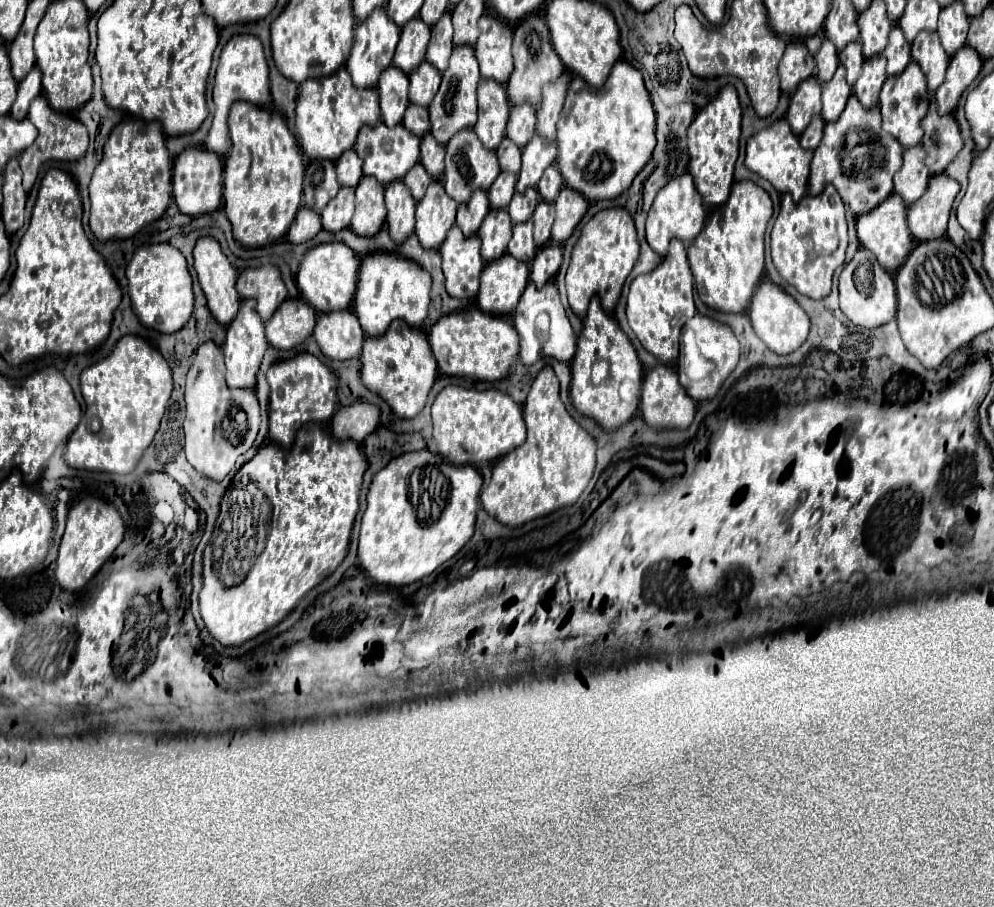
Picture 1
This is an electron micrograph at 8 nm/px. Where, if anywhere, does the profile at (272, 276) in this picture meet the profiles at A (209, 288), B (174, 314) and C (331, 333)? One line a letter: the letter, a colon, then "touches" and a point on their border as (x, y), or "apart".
A: touches (235, 286)
B: apart
C: apart

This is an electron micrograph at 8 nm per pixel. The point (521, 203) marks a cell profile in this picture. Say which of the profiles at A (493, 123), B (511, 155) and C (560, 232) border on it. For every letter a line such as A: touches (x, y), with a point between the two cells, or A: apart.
A: apart
B: apart
C: apart

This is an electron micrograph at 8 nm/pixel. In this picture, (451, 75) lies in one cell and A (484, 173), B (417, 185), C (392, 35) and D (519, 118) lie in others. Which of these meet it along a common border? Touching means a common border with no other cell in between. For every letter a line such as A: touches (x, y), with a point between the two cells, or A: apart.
A: touches (456, 133)
B: apart
C: apart
D: apart

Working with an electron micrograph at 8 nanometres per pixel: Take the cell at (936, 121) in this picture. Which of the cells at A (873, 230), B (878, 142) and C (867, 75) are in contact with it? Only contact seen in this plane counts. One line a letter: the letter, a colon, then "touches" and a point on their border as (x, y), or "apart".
A: apart
B: apart
C: apart

